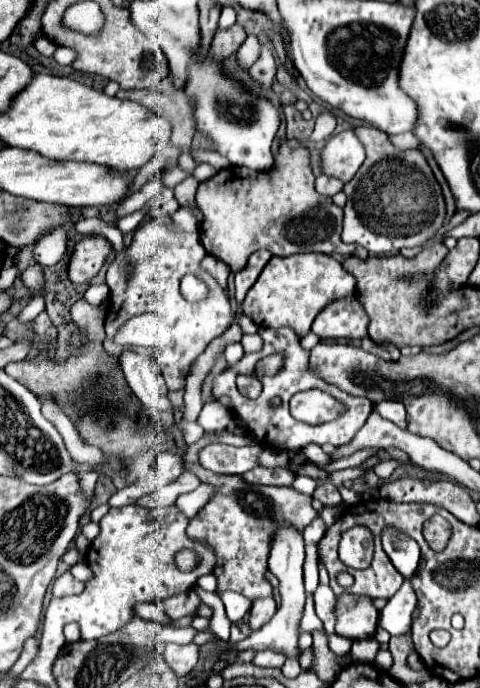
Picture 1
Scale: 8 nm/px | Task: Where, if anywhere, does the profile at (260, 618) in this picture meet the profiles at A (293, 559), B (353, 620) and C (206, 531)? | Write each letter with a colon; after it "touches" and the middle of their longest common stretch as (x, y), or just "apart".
A: touches (267, 622)
B: apart
C: touches (263, 597)

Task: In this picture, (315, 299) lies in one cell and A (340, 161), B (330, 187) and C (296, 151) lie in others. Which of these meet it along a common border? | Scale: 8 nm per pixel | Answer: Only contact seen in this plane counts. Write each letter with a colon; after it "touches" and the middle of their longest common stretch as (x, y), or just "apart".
A: apart
B: apart
C: touches (302, 253)

